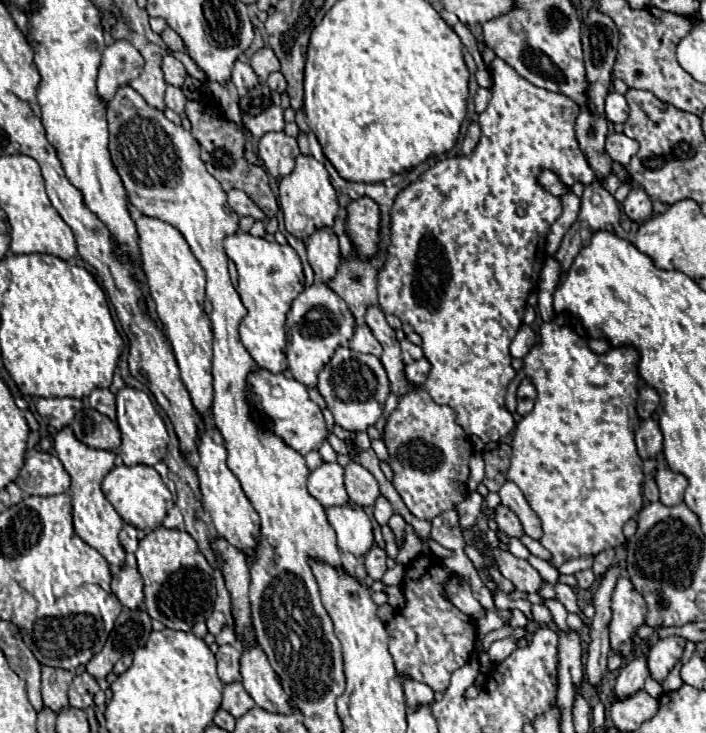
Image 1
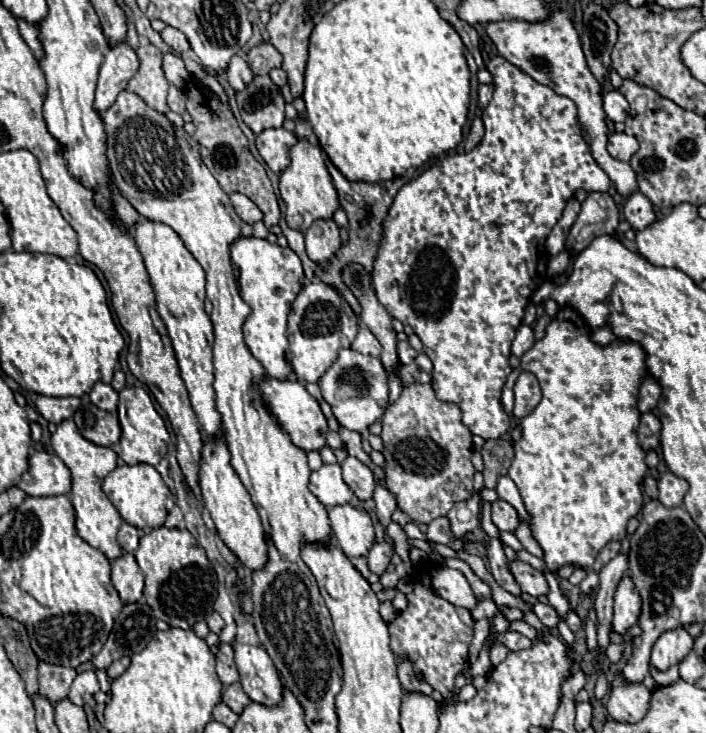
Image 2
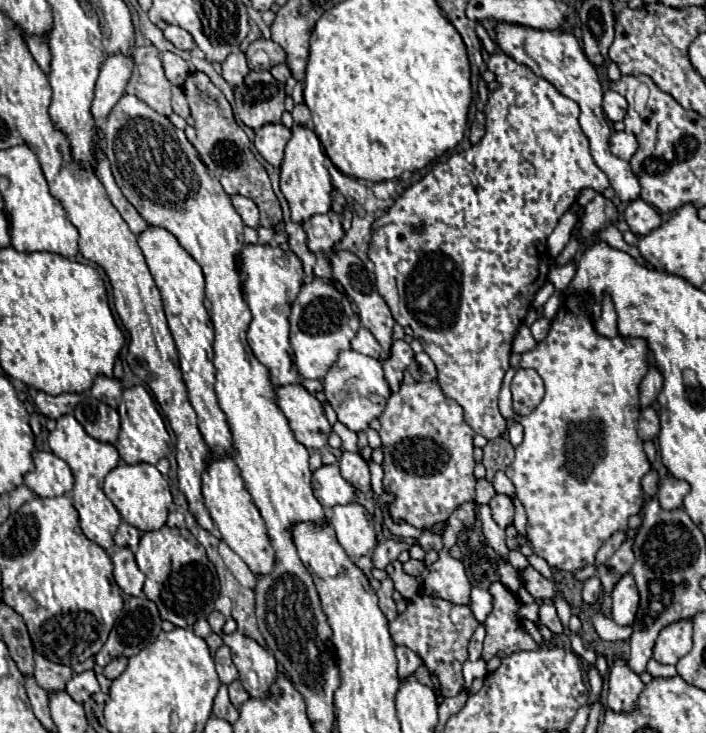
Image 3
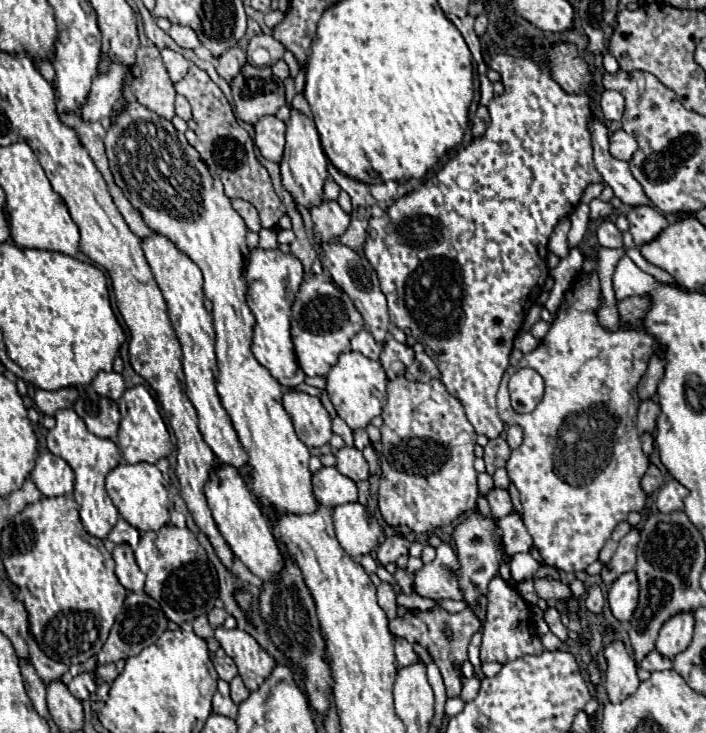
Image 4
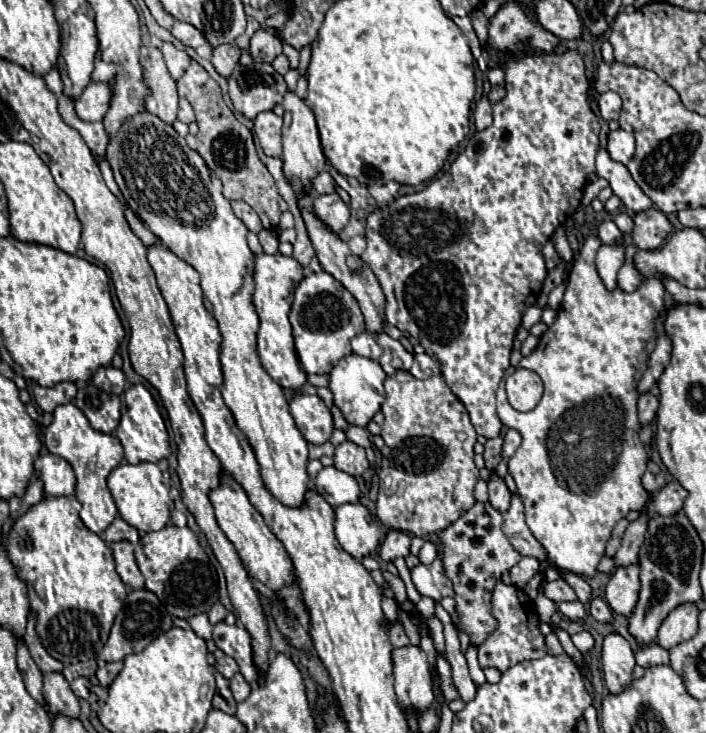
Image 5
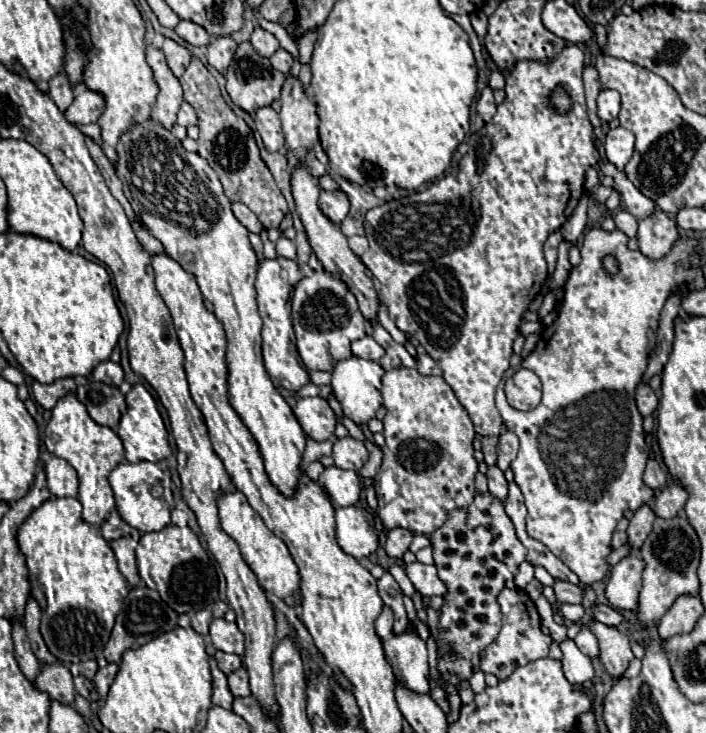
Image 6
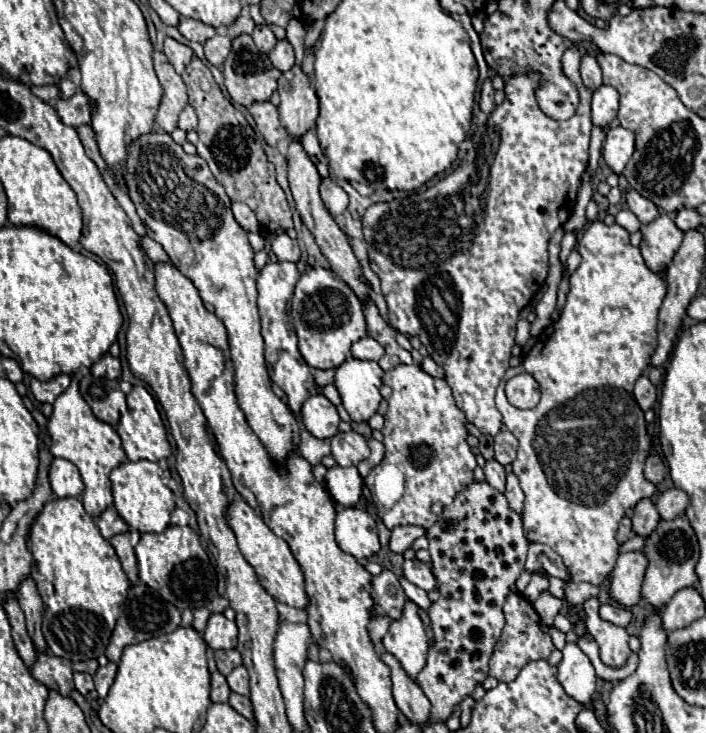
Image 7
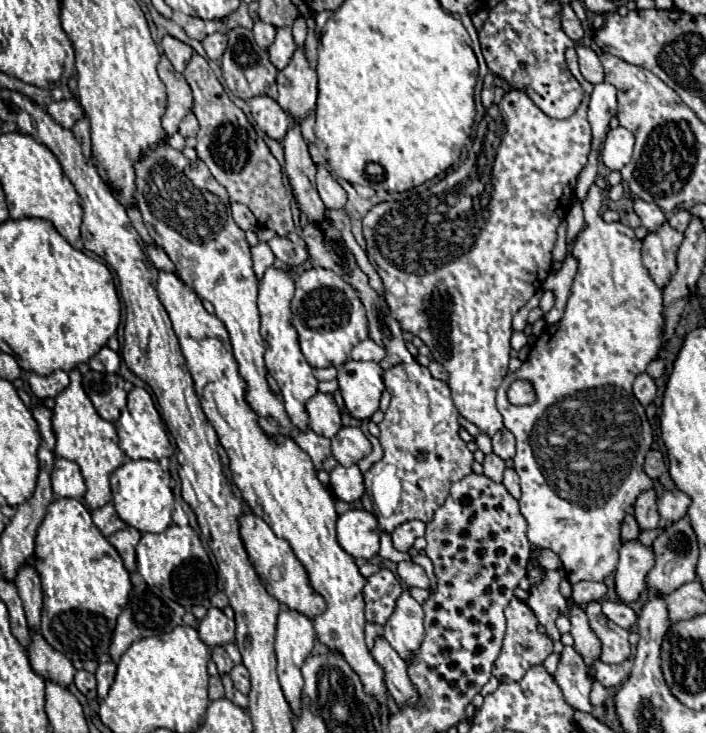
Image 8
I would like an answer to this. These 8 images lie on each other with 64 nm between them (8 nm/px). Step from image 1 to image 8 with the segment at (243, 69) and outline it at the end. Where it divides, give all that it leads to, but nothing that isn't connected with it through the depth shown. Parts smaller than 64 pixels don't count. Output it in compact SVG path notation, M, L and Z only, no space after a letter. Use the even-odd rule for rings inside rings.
M214 32L202 40L202 46L204 46L208 58L212 58L212 60L218 60L224 54L226 44L228 44L228 38L222 32Z

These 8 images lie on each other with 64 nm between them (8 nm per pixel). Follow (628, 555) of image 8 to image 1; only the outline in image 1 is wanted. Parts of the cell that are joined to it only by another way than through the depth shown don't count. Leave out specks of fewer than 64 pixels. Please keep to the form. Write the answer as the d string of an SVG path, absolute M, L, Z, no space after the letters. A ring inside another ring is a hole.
M620 576L612 594L612 622L610 644L622 656L632 652L632 636L638 626L644 624L644 598L632 586L628 576Z

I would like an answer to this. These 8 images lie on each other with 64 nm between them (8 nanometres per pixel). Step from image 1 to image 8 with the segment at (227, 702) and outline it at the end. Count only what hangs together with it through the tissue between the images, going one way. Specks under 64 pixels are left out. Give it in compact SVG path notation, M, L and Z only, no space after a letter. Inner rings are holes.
M242 664L236 666L236 668L232 668L230 676L232 676L234 688L238 688L242 694L248 694L250 692L250 676L248 676L248 670Z

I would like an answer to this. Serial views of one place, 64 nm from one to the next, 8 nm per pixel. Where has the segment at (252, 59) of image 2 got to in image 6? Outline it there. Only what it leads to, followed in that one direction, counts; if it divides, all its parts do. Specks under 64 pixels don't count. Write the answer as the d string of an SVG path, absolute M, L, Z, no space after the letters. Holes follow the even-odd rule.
M260 26L252 32L250 42L252 42L252 46L256 48L256 52L260 52L260 56L264 56L264 58L270 58L272 52L276 52L276 48L280 48L276 36L270 34L270 32L266 32L266 30L260 28Z

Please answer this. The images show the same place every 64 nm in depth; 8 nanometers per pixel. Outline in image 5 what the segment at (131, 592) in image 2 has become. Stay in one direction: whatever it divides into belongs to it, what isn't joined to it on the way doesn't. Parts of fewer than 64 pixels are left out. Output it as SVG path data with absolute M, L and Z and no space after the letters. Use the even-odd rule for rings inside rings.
M122 540L122 542L112 542L110 548L114 552L116 572L120 574L122 582L128 584L134 590L144 588L144 578L140 576L138 564L136 564L136 558L134 558L134 546L128 540Z

